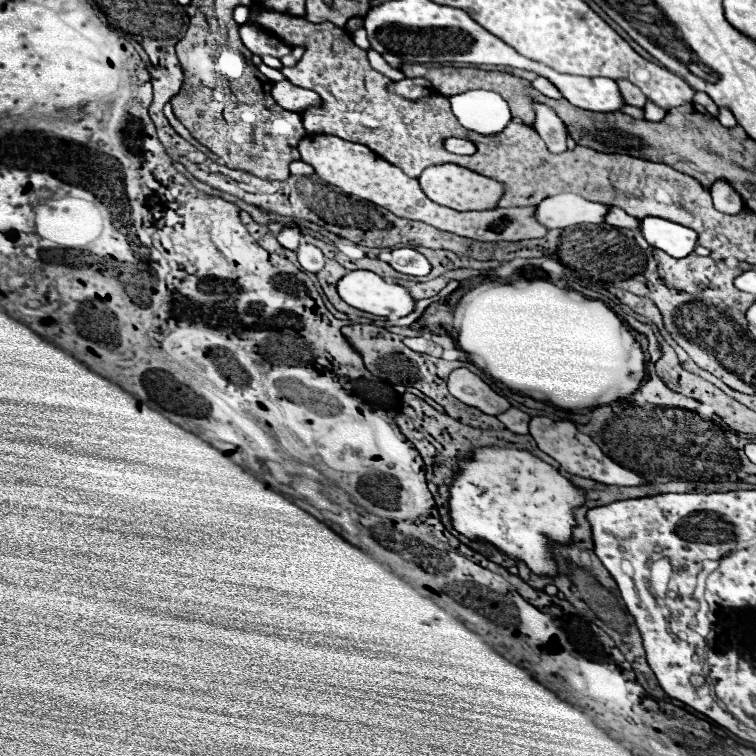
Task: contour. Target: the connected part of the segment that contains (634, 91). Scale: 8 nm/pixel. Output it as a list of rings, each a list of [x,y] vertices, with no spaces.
[[[618,82],[618,86],[620,86],[620,92],[622,92],[626,104],[644,108],[644,104],[646,104],[646,96],[644,96],[636,86],[632,86],[632,84],[628,84],[628,82]]]

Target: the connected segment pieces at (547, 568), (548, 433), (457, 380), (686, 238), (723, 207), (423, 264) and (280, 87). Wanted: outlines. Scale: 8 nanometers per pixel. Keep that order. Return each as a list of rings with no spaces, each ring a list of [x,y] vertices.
[[[480,448],[474,452],[472,460],[460,462],[460,480],[454,480],[450,486],[450,516],[452,526],[468,536],[480,538],[514,560],[524,560],[528,568],[536,574],[556,574],[556,564],[552,560],[552,552],[548,548],[550,540],[570,542],[570,528],[574,526],[574,508],[584,502],[584,496],[578,488],[572,486],[556,468],[542,462],[540,458],[532,456],[524,450],[510,450],[510,448]]]
[[[534,416],[530,420],[530,436],[536,440],[538,448],[552,456],[568,474],[590,478],[602,484],[616,484],[616,486],[638,486],[644,484],[640,476],[636,476],[632,470],[626,470],[612,462],[594,442],[590,436],[576,430],[576,426],[570,420],[550,420],[546,416]]]
[[[458,368],[448,378],[448,390],[460,402],[480,408],[486,414],[498,416],[510,408],[510,402],[496,394],[480,376],[472,374],[468,368]]]
[[[646,216],[640,220],[640,234],[644,240],[672,258],[684,258],[696,248],[696,232],[686,226],[668,222],[664,218]]]
[[[716,180],[710,188],[712,192],[712,200],[714,200],[714,208],[726,214],[736,214],[744,208],[744,202],[740,200],[740,194],[732,190],[732,186],[724,180]]]
[[[414,248],[392,250],[392,260],[388,262],[396,272],[406,276],[426,276],[430,272],[428,260]]]
[[[276,82],[272,88],[272,96],[280,106],[284,106],[286,110],[296,110],[296,112],[304,112],[312,106],[322,104],[322,100],[316,92],[306,90],[306,88],[298,88],[290,82]]]

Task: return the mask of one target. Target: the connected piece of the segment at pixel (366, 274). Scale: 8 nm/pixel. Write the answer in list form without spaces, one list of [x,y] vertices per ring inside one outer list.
[[[370,270],[346,272],[338,282],[338,294],[346,304],[388,320],[402,318],[414,310],[414,300],[406,288],[386,282]]]

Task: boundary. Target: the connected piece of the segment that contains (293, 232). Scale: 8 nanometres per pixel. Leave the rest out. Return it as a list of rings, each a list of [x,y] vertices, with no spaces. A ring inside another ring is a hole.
[[[286,228],[286,230],[284,230],[284,232],[280,232],[276,238],[278,238],[278,242],[280,242],[286,250],[296,252],[302,236],[300,236],[300,230],[298,230],[298,228]]]

